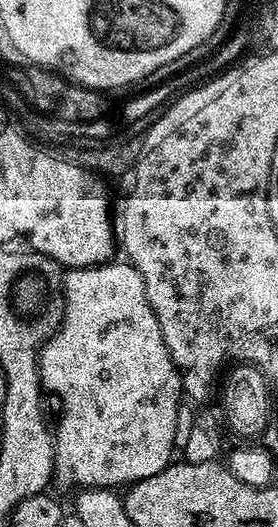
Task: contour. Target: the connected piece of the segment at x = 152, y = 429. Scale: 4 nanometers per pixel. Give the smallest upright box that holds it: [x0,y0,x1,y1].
[40,262,182,489]

